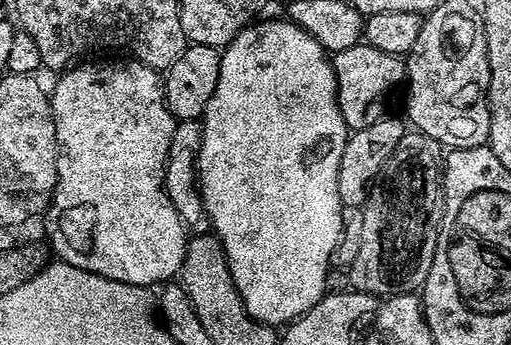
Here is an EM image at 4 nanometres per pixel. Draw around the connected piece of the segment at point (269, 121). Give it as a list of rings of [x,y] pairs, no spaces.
[[[285,17],[269,19],[266,23],[257,22],[250,22],[248,27],[238,31],[236,37],[221,51],[219,81],[215,85],[215,93],[211,101],[207,101],[207,109],[200,120],[201,152],[197,155],[197,185],[205,206],[205,214],[209,217],[212,234],[217,236],[221,248],[225,251],[225,260],[229,262],[233,284],[247,313],[258,323],[265,323],[277,329],[306,315],[327,294],[325,278],[328,277],[329,271],[331,272],[333,250],[337,248],[337,243],[341,240],[343,204],[337,192],[337,170],[341,164],[345,143],[351,132],[345,126],[343,113],[337,104],[337,82],[333,64],[316,37],[299,25],[290,23]]]

